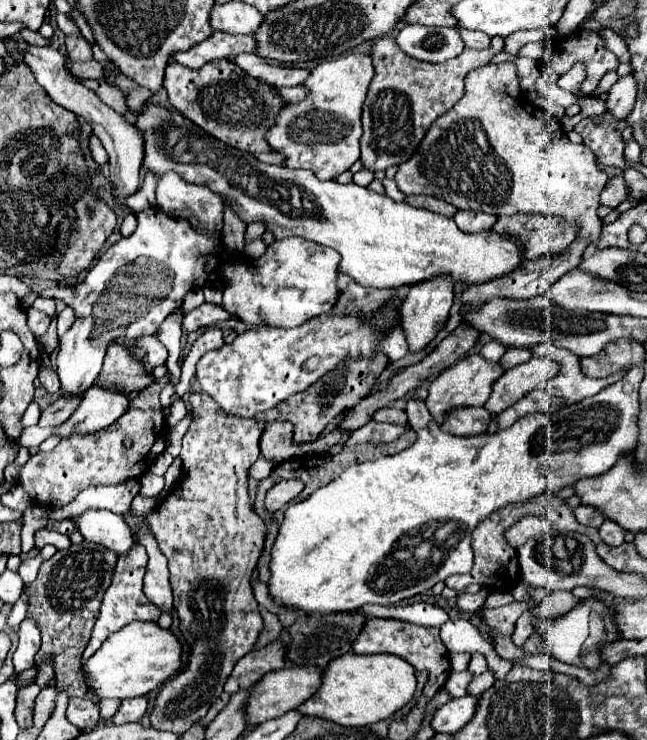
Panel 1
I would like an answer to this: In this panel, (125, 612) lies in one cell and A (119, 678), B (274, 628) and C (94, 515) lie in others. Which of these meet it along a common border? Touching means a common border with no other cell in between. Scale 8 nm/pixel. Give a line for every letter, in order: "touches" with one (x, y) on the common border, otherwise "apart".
A: touches (119, 630)
B: apart
C: touches (128, 549)

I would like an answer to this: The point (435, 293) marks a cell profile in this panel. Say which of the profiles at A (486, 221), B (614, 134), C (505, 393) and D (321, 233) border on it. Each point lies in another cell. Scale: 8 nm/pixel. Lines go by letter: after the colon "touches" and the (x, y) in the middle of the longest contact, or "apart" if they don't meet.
A: apart
B: apart
C: apart
D: touches (432, 279)

